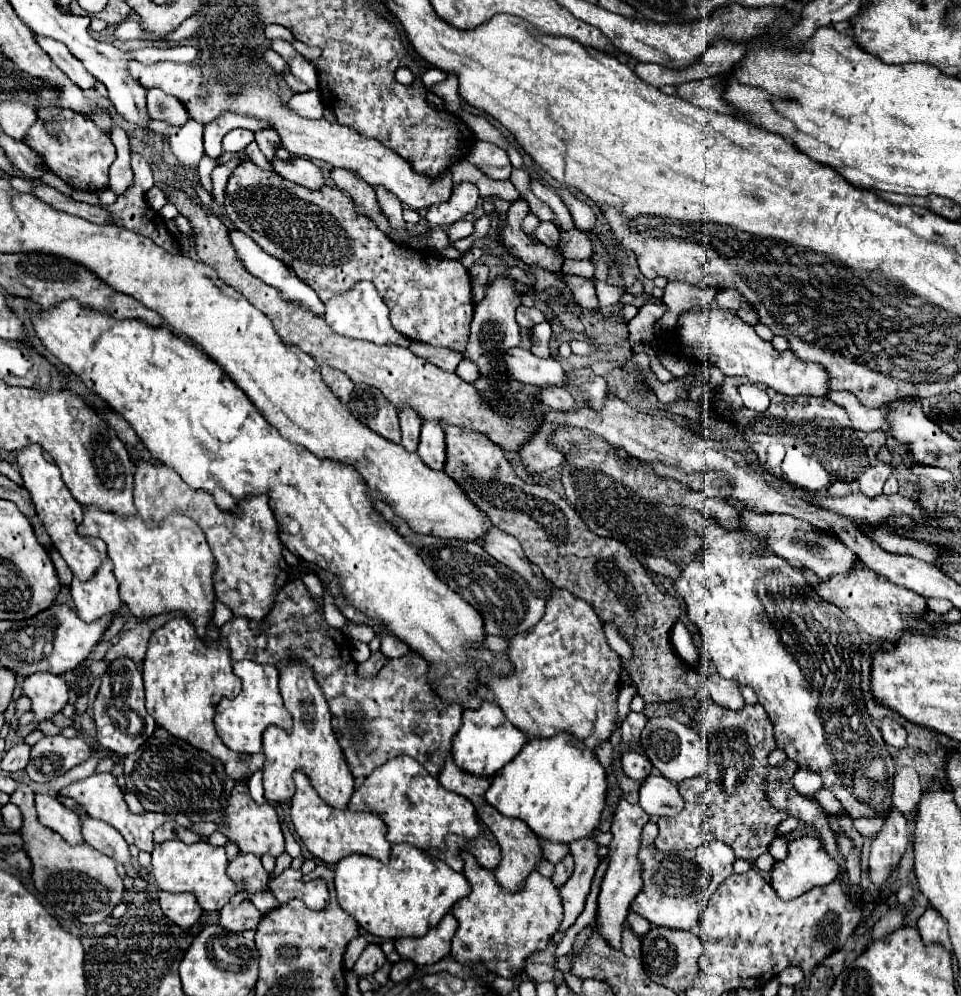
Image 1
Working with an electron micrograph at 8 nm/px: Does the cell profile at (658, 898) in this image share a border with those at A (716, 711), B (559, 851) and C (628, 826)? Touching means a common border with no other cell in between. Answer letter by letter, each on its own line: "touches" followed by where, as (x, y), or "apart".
A: touches (705, 843)
B: apart
C: touches (641, 880)

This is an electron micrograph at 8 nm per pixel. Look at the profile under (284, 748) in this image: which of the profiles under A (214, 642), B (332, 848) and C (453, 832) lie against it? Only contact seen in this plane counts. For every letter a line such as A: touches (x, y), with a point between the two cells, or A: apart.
A: touches (263, 761)
B: touches (313, 788)
C: touches (352, 795)

